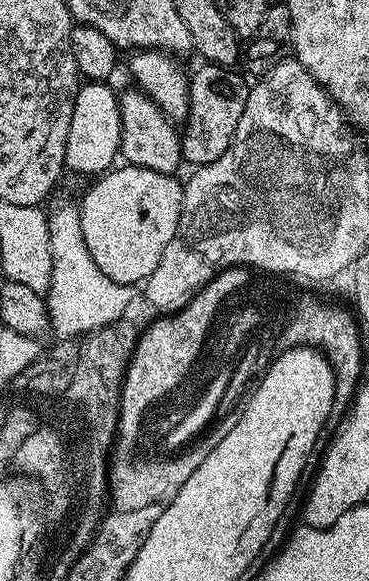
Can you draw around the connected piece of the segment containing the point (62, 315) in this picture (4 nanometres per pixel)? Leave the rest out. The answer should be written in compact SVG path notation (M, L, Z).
M60 193L52 198L53 206L47 209L50 251L53 256L53 270L47 292L49 325L58 333L58 338L77 339L92 333L94 329L102 329L105 325L122 320L128 314L125 312L133 301L135 289L134 286L111 279L97 266L81 230L78 202Z

